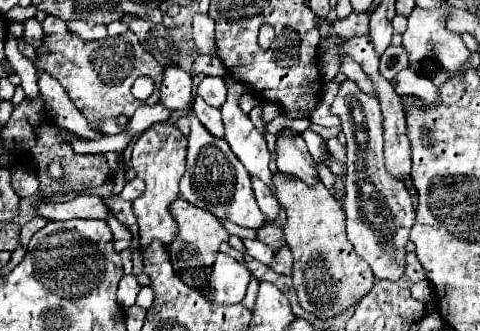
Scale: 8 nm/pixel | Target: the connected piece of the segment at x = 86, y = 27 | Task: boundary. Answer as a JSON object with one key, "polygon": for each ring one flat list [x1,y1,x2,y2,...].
{"polygon":[[75,20,75,22,67,22,69,30,83,38,83,40,99,40,107,36,107,28,105,24,95,24,95,22,87,22,87,20]]}

